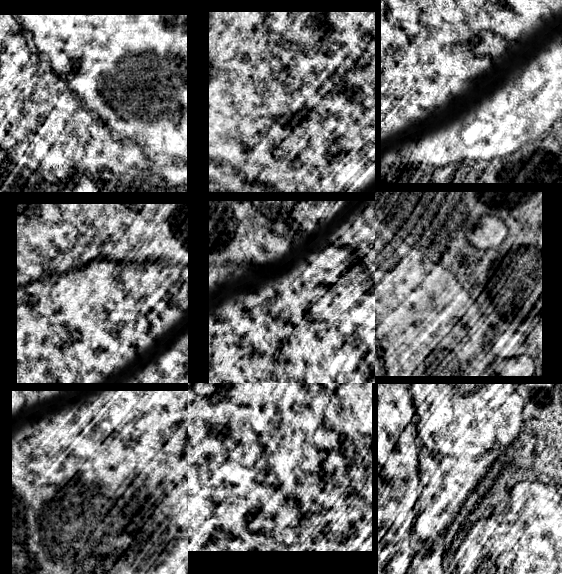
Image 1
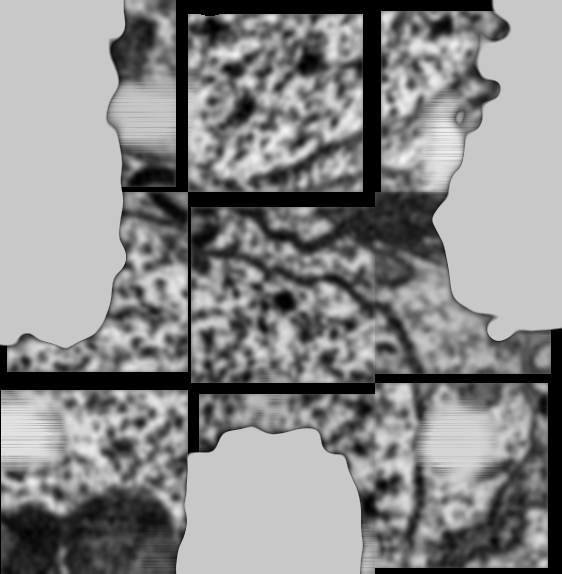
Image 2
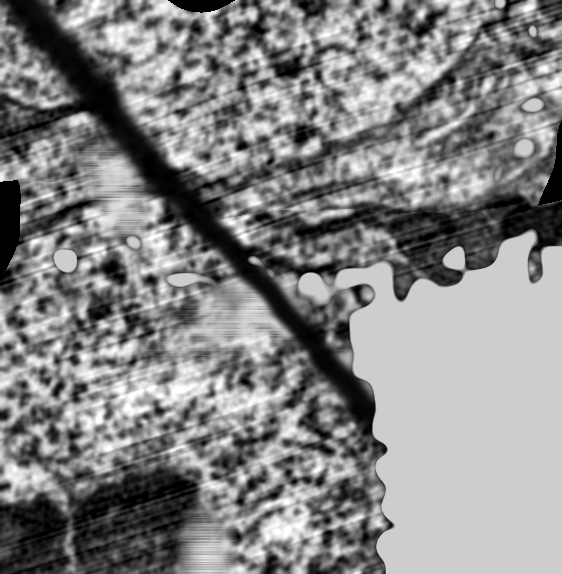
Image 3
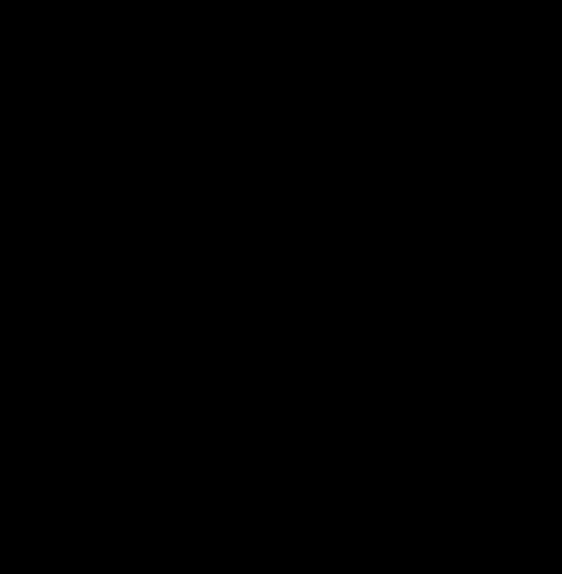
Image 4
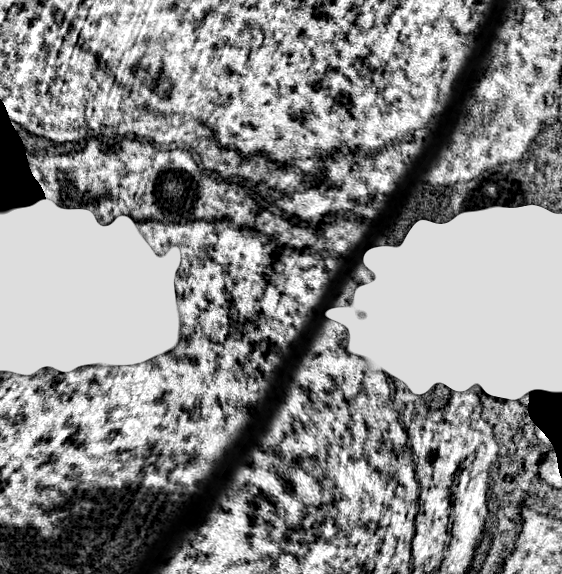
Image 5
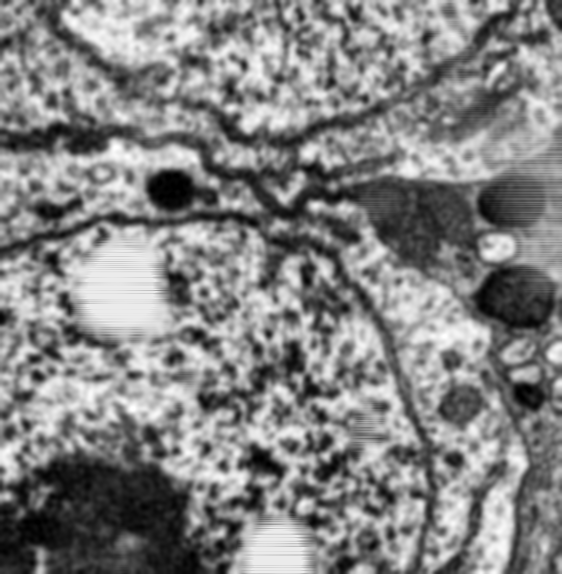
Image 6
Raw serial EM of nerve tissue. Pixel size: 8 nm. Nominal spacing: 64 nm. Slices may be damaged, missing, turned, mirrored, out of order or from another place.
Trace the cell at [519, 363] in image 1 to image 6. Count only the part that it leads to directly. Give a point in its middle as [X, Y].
[530, 375]

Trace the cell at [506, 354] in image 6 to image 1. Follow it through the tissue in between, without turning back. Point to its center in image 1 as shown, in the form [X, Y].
[510, 345]

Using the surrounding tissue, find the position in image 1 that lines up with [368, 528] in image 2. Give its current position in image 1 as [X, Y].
[347, 480]

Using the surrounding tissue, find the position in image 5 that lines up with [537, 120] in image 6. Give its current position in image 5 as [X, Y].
[512, 107]

